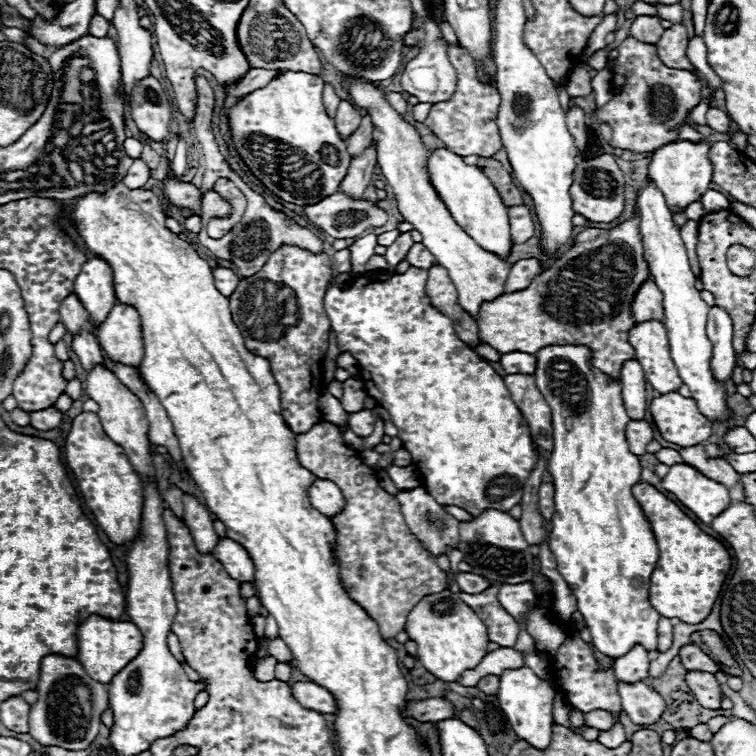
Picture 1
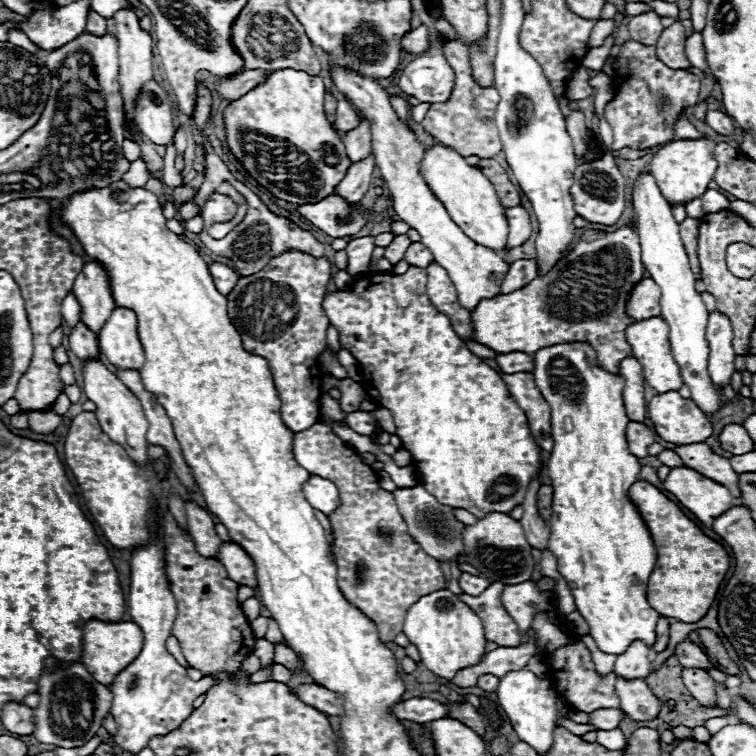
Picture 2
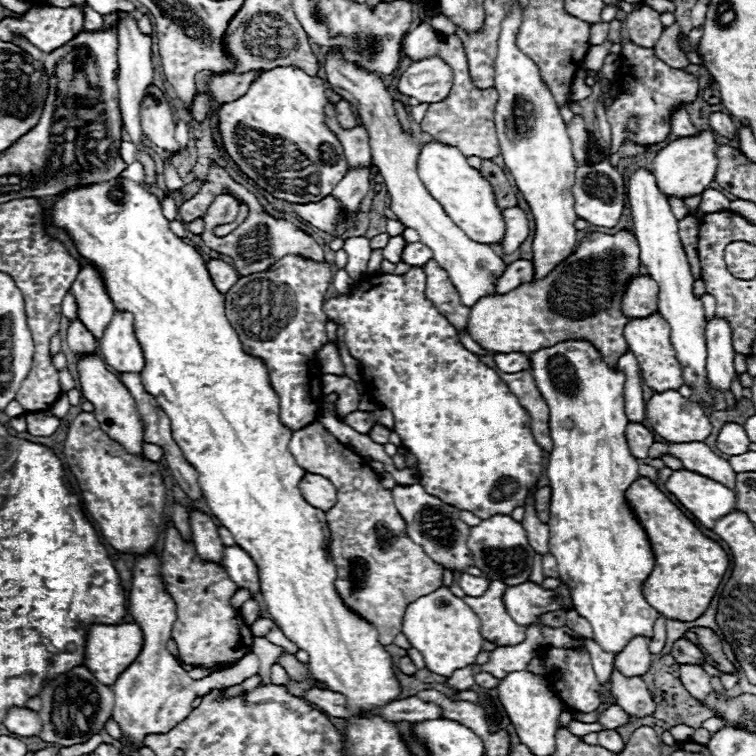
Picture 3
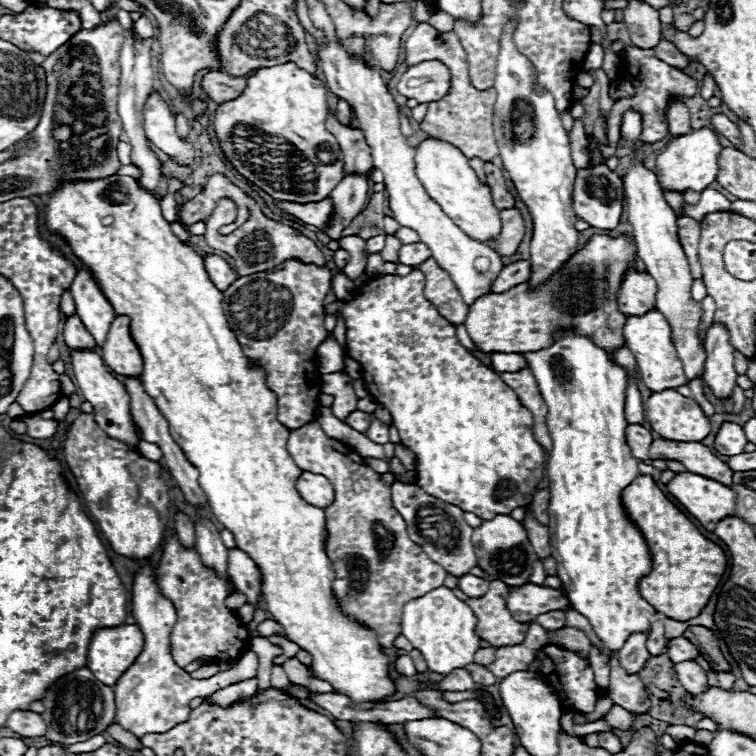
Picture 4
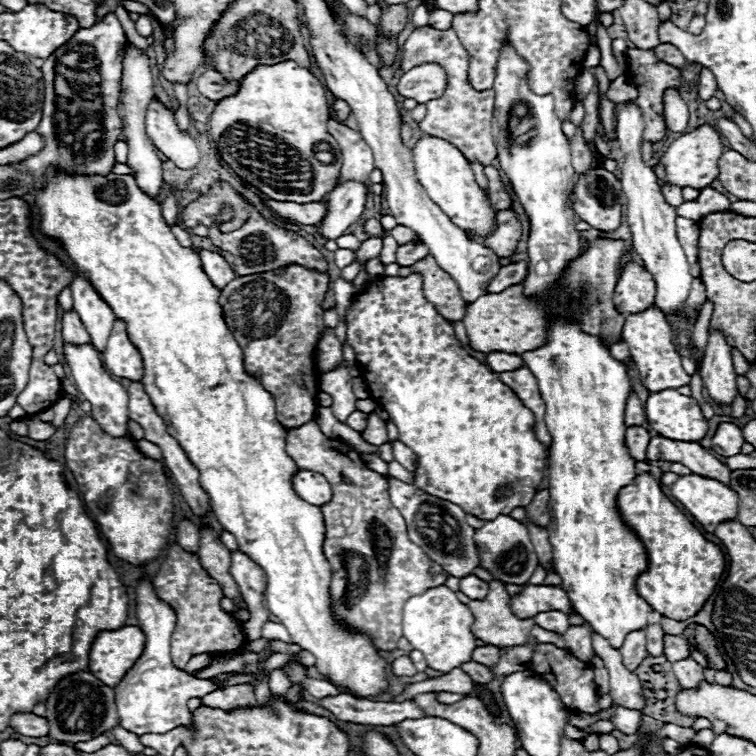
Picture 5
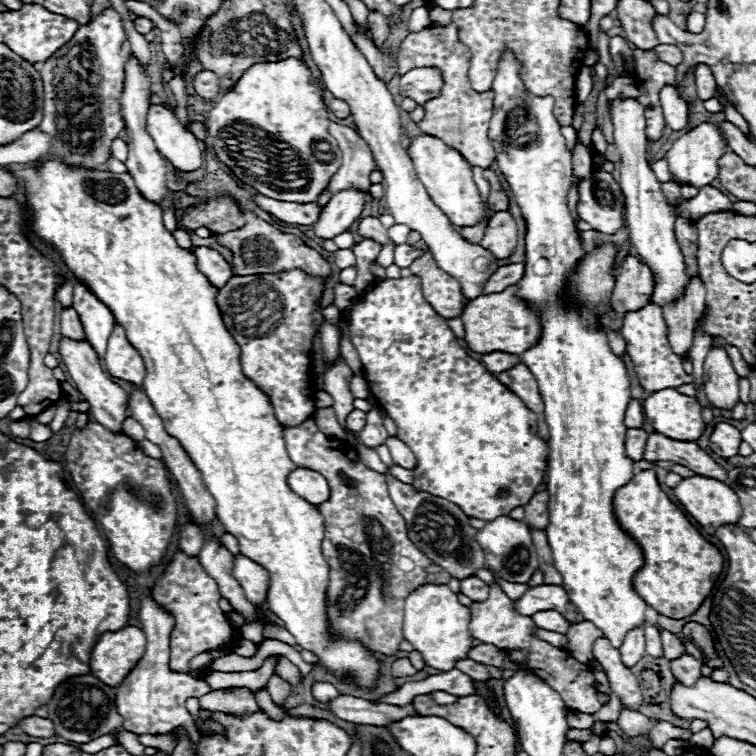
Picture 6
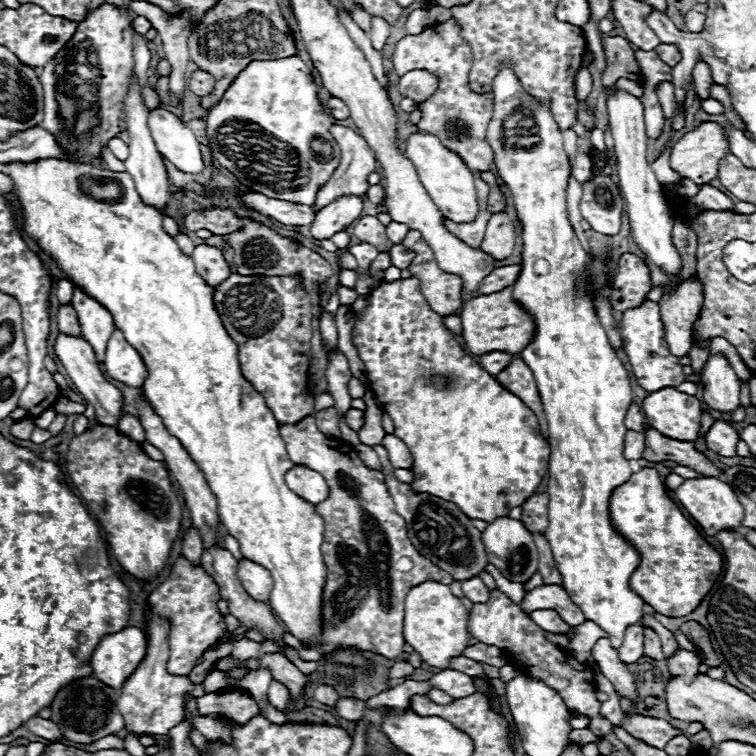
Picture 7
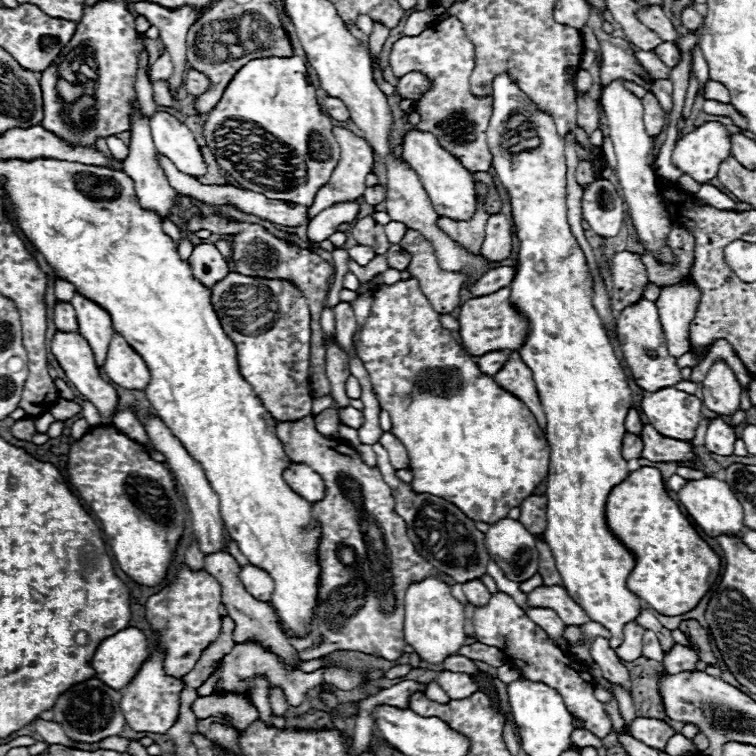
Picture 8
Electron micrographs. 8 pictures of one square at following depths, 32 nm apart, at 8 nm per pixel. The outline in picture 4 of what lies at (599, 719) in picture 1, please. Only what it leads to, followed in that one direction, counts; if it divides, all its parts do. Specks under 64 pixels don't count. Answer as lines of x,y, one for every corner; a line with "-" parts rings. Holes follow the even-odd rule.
612,706
610,708
610,712
606,714
606,722
612,726
612,728
618,728
618,730
632,730
634,728
634,722
636,722
636,718
638,718
638,714
634,714
634,712
628,712
628,710
624,710
624,708
620,708
620,706

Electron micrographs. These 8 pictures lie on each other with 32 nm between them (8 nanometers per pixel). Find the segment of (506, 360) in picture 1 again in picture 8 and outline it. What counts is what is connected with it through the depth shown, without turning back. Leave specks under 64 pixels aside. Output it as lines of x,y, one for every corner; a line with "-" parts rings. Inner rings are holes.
498,350
498,352
488,352
488,354
476,358
478,368
480,368
484,374
488,374
488,376
494,376
494,374
502,368
504,362
506,362
506,354
500,352
500,350

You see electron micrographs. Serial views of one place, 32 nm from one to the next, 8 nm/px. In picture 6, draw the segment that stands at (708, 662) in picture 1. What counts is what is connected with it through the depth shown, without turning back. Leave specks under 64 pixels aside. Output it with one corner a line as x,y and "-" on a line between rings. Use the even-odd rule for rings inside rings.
660,628
660,638
662,638
662,644
664,644
664,658
666,658
666,660
678,658
678,656
684,652
684,646
682,646
682,642
678,640
676,634

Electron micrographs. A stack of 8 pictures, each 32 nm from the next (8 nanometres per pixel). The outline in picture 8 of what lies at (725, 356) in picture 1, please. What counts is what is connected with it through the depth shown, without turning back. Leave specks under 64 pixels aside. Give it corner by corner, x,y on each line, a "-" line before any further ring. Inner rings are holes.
716,362
702,380
702,402
720,416
732,416
740,410
740,384
724,362

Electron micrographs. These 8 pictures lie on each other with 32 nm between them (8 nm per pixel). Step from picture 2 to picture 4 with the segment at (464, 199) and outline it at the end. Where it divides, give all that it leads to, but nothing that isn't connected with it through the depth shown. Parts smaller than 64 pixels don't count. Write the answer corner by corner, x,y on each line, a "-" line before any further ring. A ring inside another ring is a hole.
428,138
416,146
416,174
418,180
424,184
426,192
444,208
444,212
452,218
456,226
460,226
472,240
488,242
500,232
500,210
494,208
490,188
480,184
476,172
468,166
468,158
452,144

